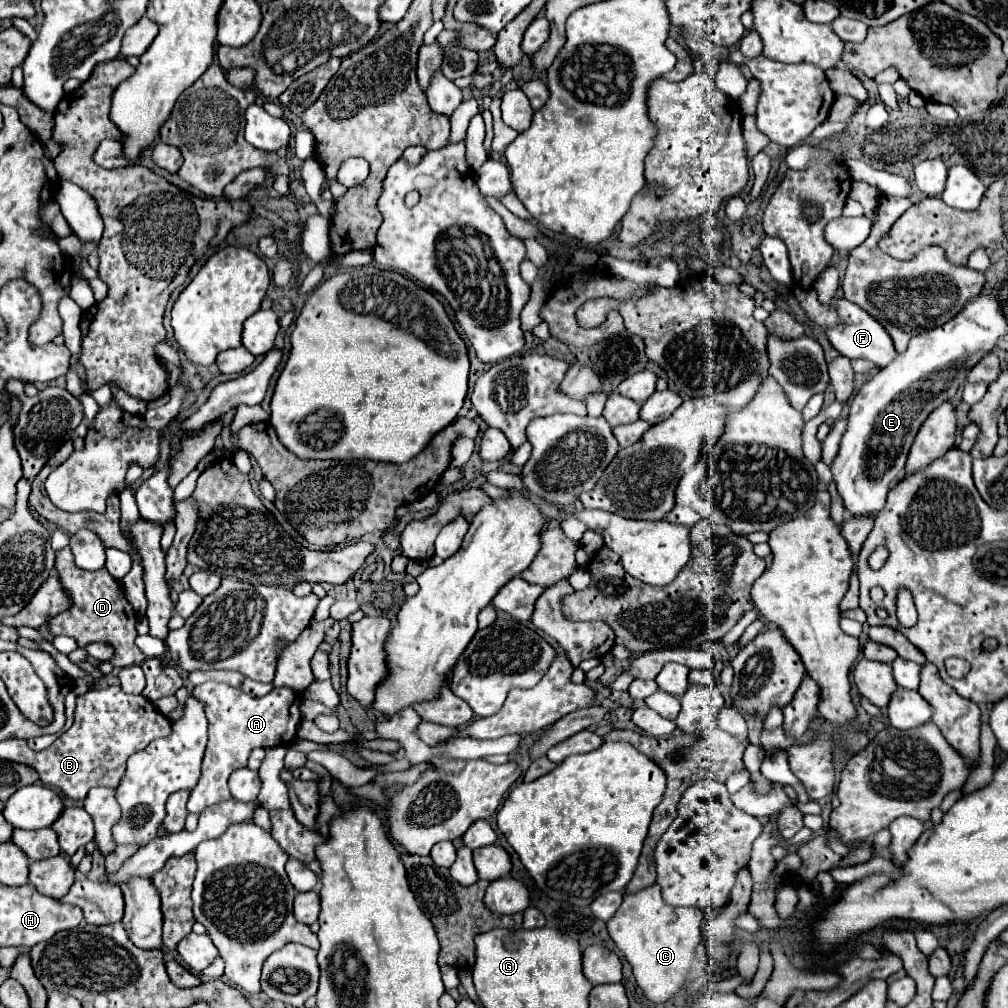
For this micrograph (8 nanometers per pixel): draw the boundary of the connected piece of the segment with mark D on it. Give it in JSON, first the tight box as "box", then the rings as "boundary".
{"box":[47,547,145,667],"boundary":[[[69,547],[57,551],[55,569],[57,569],[57,577],[61,581],[65,593],[69,593],[71,607],[65,613],[59,613],[57,617],[51,617],[47,621],[49,633],[55,637],[57,635],[73,637],[79,647],[87,647],[89,643],[111,645],[115,649],[115,657],[111,661],[115,667],[141,665],[145,661],[145,655],[135,645],[135,637],[137,637],[135,621],[137,621],[137,617],[135,617],[135,611],[129,605],[129,601],[125,599],[119,581],[115,577],[111,577],[105,567],[99,571],[77,569],[77,565],[73,563],[73,555],[71,555]]]}

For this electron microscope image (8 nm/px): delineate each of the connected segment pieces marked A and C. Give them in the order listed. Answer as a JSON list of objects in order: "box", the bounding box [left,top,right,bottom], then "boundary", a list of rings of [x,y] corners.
[{"box":[187,681,301,815],"boundary":[[[213,681],[197,685],[193,689],[193,695],[205,701],[205,713],[209,719],[209,731],[207,731],[209,743],[201,765],[201,777],[197,787],[191,791],[187,803],[189,813],[201,815],[201,811],[207,809],[209,805],[217,805],[221,801],[231,799],[227,779],[235,769],[247,767],[249,753],[255,747],[267,749],[289,743],[289,731],[295,731],[295,725],[299,725],[301,719],[299,715],[301,697],[293,689],[281,689],[281,687],[275,687],[265,697],[251,697],[241,689]]]},{"box":[607,883,703,1003],"boundary":[[[657,883],[637,891],[637,893],[625,893],[623,903],[617,909],[617,913],[607,921],[607,931],[615,945],[621,949],[625,959],[629,961],[633,975],[639,983],[639,987],[645,991],[645,997],[651,999],[653,1003],[665,1003],[669,997],[673,997],[685,983],[697,945],[703,941],[703,911],[693,909],[693,907],[673,907],[663,901],[661,897],[661,887]]]}]

